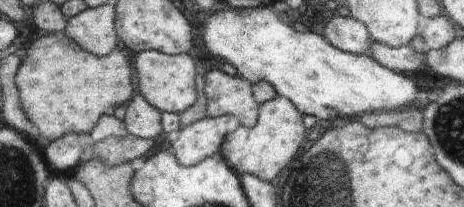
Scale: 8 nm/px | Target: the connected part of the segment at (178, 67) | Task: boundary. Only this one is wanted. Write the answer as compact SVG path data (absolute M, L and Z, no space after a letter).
M144 50L134 56L137 91L152 107L161 112L179 114L195 105L196 63L189 54L170 55L156 50Z

